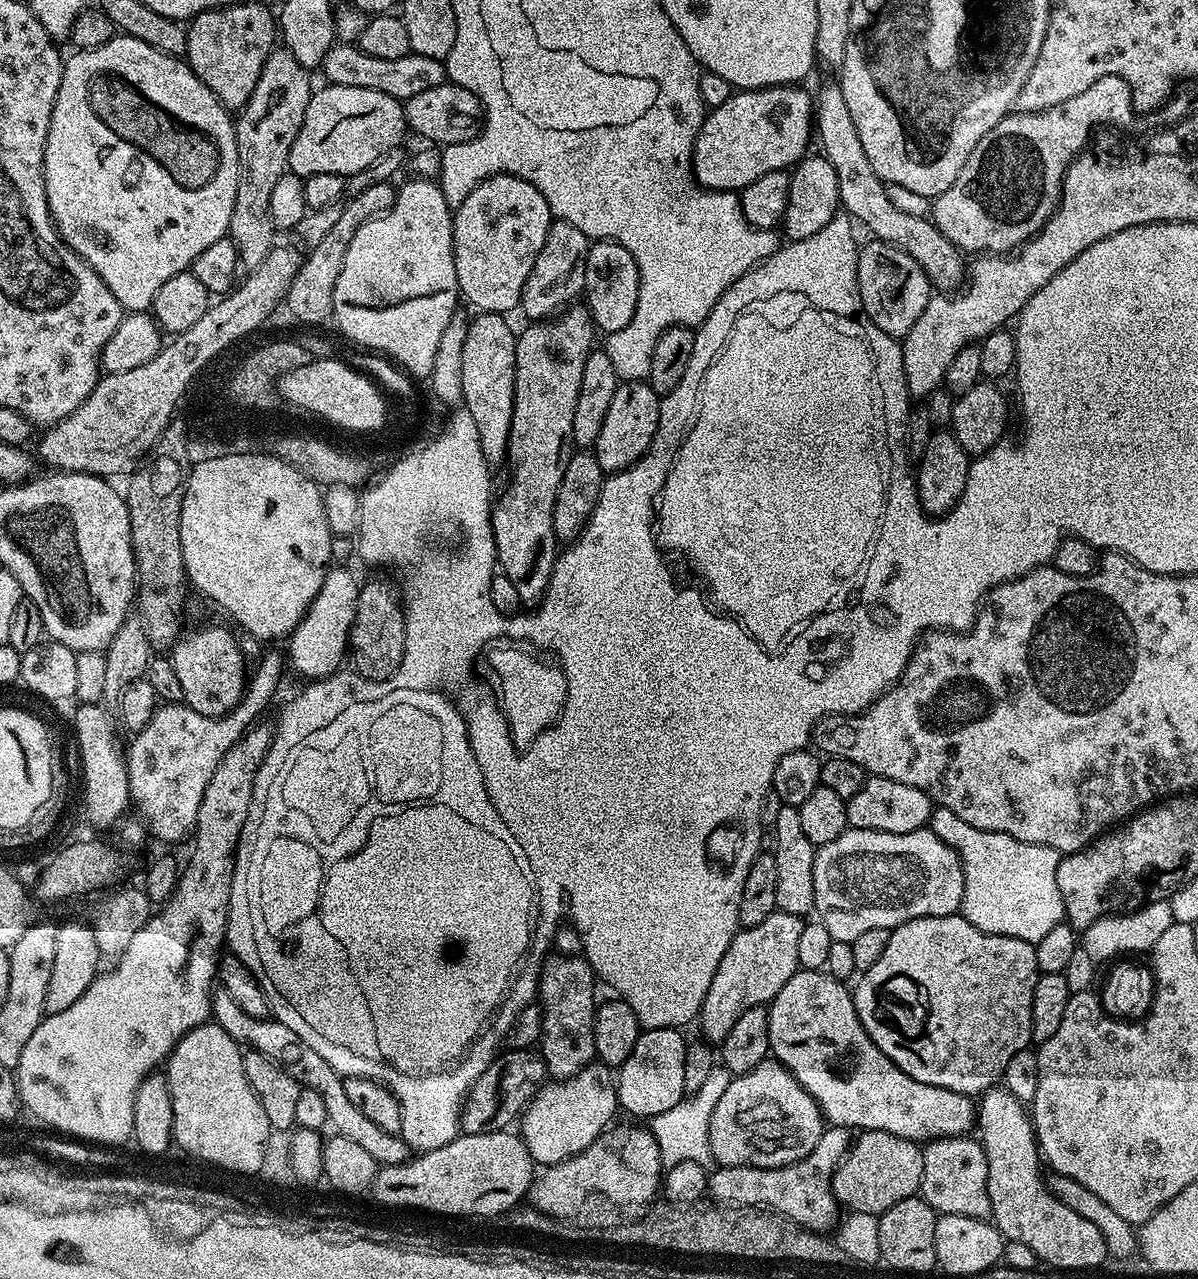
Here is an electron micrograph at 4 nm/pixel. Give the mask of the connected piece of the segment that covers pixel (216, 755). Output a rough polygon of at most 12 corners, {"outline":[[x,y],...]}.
{"outline":[[268,652],[228,715],[164,702],[126,748],[160,840],[191,837],[222,758],[286,672]]}

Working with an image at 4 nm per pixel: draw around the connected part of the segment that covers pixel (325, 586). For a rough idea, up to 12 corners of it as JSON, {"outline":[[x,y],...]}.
{"outline":[[336,566],[287,637],[286,660],[320,680],[345,663],[361,585]]}

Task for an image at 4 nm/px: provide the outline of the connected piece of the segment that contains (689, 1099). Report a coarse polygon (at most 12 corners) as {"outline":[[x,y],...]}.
{"outline":[[714,1066],[650,1131],[665,1165],[713,1163],[710,1114],[729,1079]]}

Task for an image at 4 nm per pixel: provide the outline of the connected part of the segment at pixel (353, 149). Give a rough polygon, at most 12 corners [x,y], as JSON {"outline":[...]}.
{"outline":[[362,86],[313,91],[289,172],[366,170],[403,141],[401,101]]}

